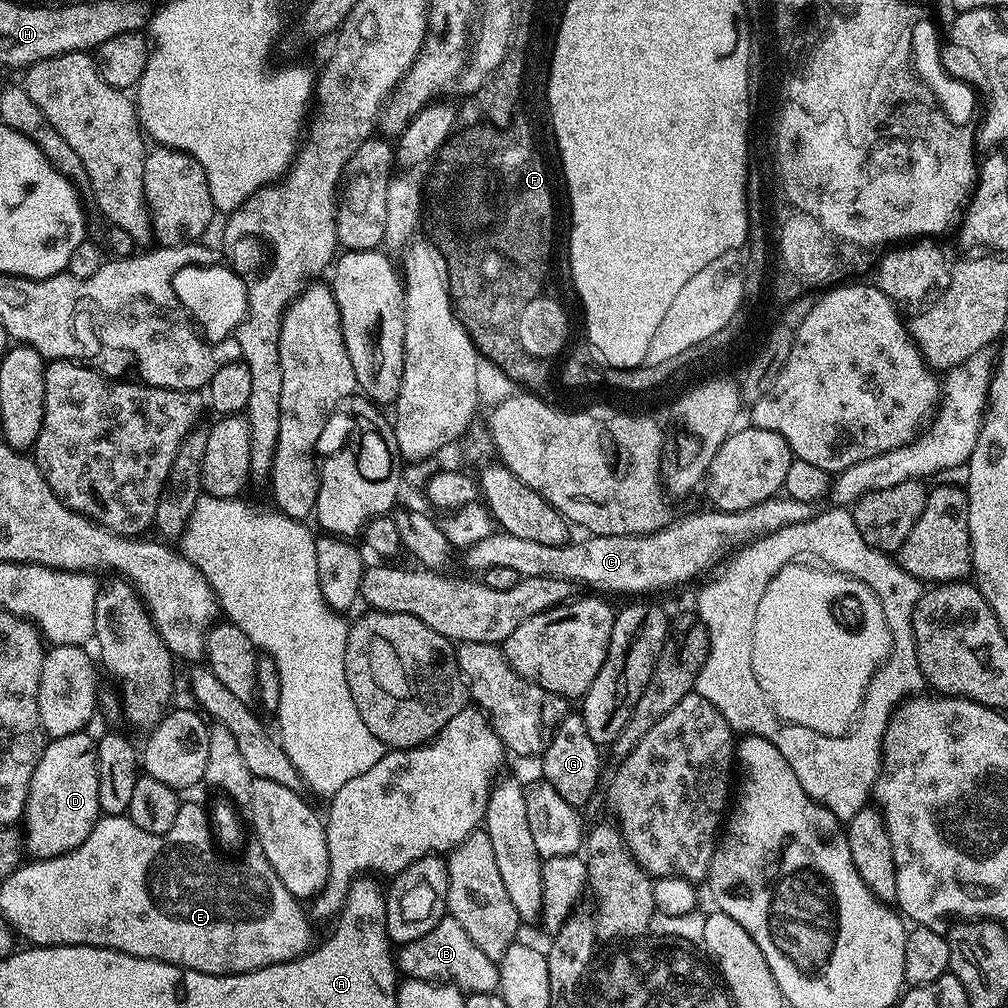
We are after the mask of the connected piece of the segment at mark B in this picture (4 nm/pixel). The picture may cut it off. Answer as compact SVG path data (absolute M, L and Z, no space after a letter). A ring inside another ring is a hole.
M451 918L438 921L434 930L422 934L422 938L414 942L403 945L398 952L398 968L405 977L431 980L437 984L455 984L465 994L495 992L500 987L497 961L486 958L486 954L478 950L470 934L466 934L462 925Z

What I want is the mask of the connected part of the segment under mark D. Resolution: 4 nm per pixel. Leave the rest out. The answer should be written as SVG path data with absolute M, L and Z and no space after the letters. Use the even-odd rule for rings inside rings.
M87 731L69 736L57 736L43 745L40 760L28 783L28 797L24 803L22 848L32 860L49 860L74 851L90 834L102 813L98 806L98 770L96 769L96 745Z

